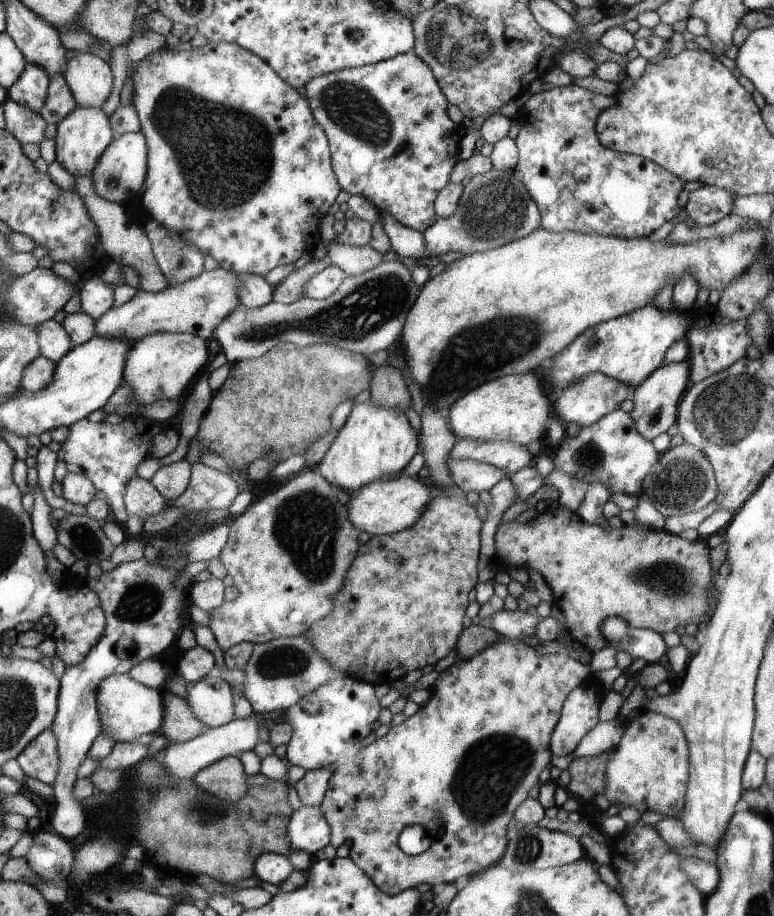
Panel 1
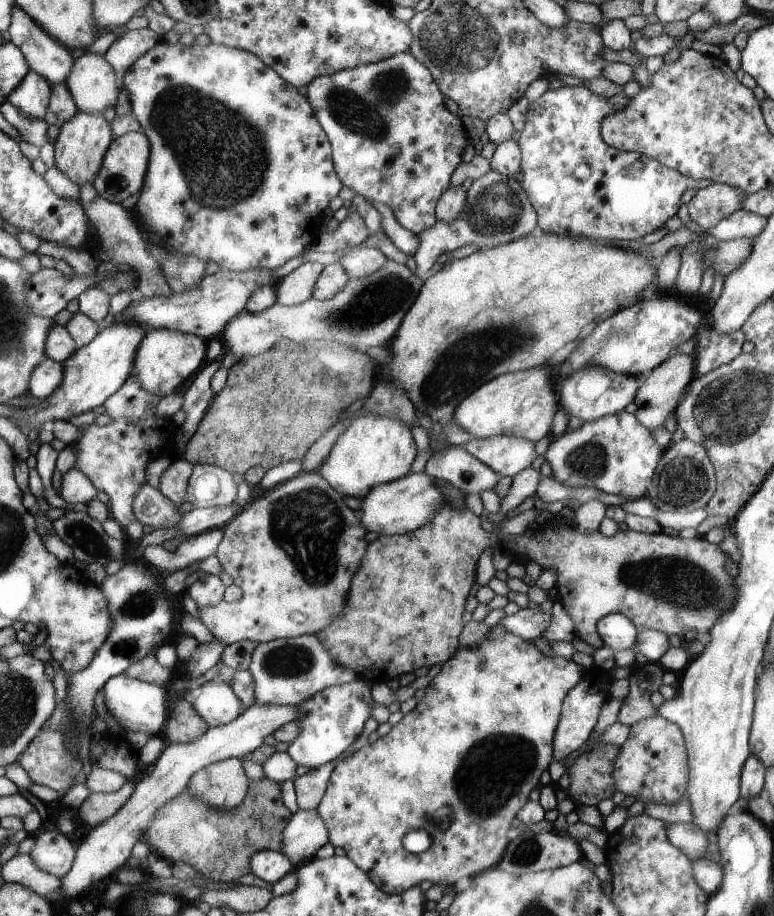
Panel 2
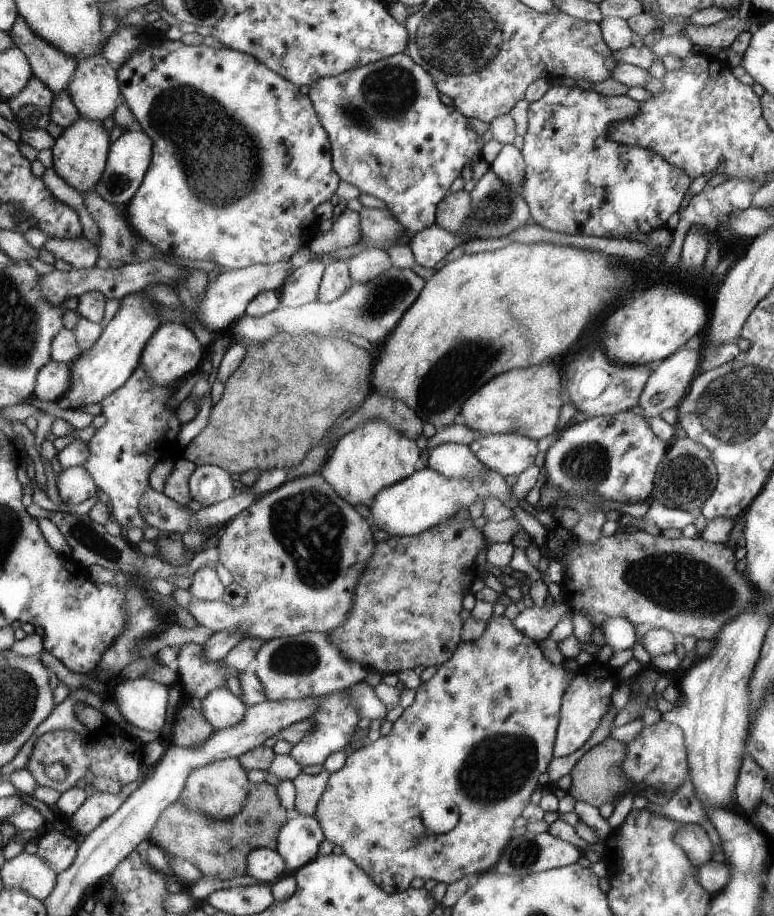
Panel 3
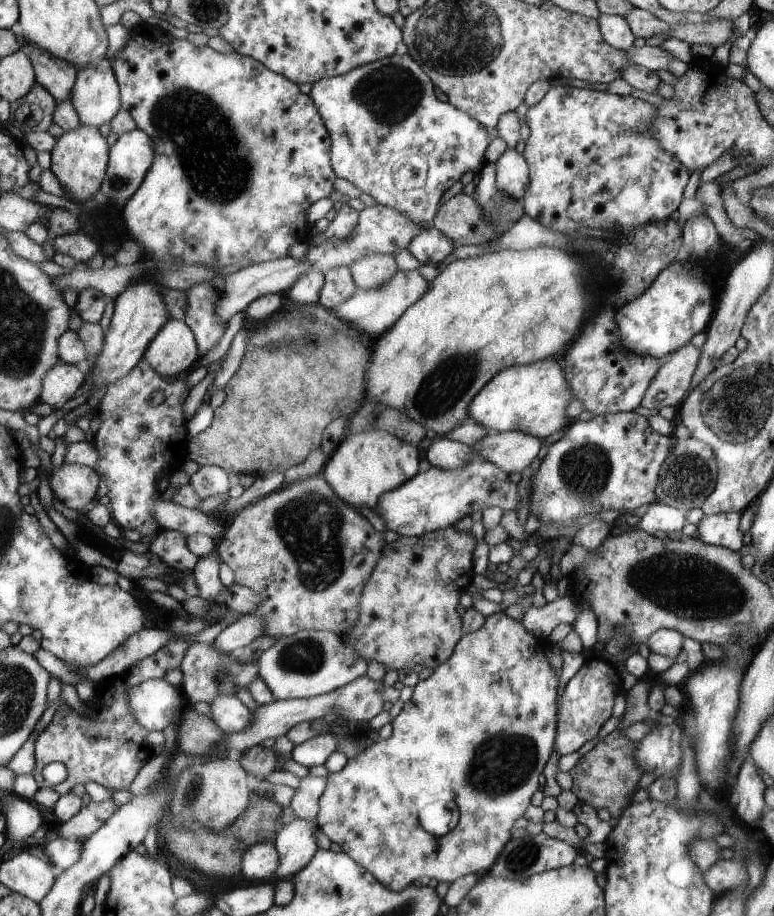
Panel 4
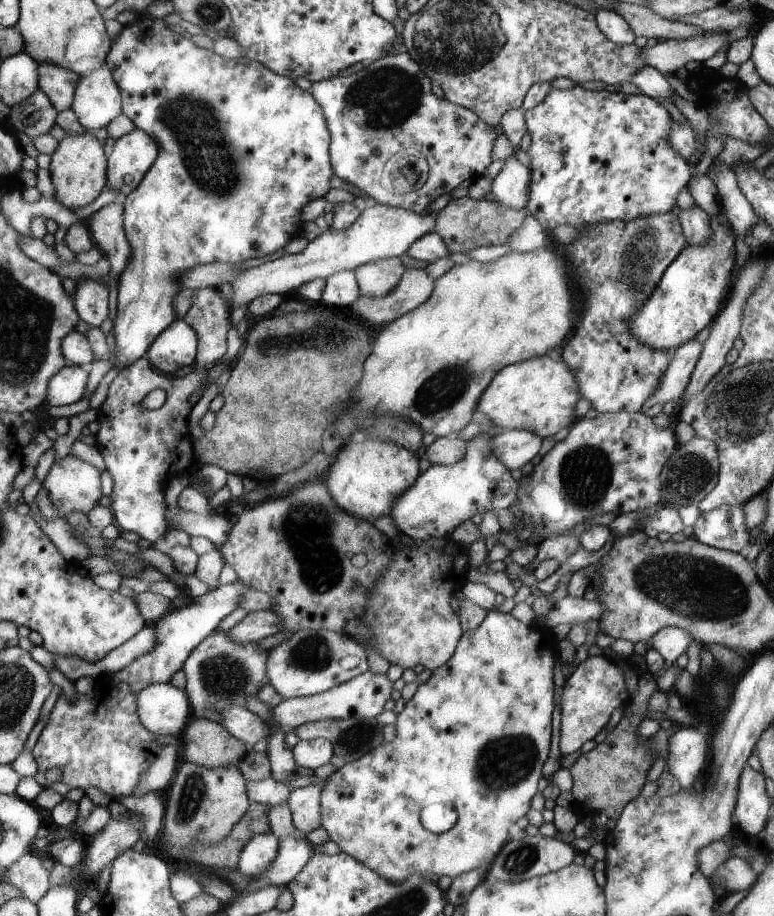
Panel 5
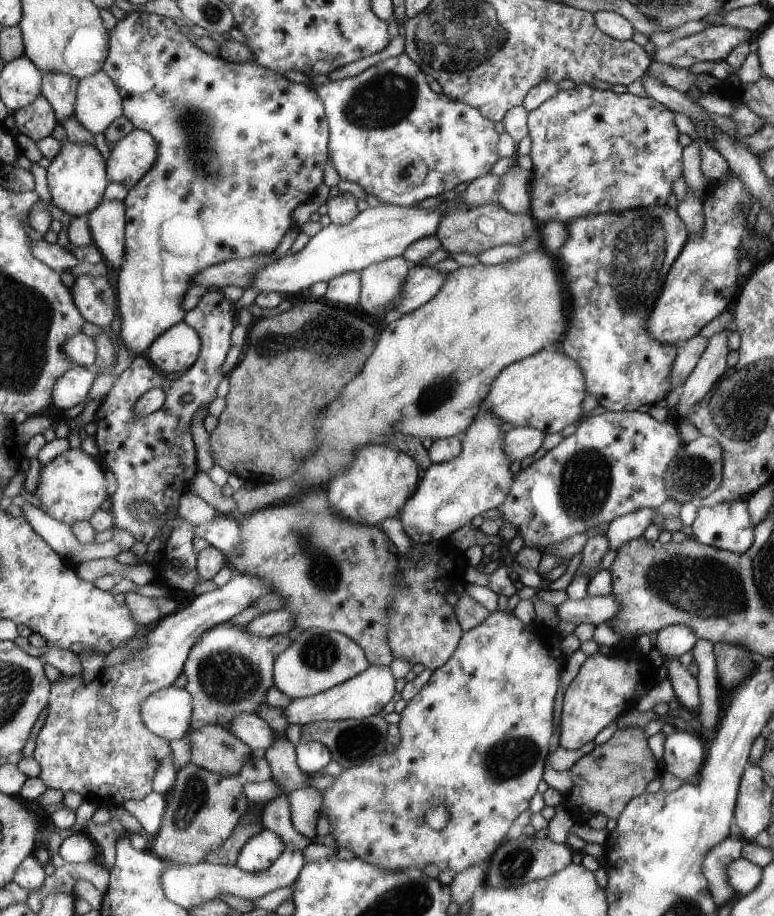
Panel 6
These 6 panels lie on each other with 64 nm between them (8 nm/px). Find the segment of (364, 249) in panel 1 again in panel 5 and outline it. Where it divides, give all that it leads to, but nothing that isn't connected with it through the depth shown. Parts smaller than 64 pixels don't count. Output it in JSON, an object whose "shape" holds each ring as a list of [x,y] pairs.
{"shape":[[[385,257],[363,263],[352,271],[355,273],[360,295],[382,297],[394,288],[404,270],[399,257]]]}

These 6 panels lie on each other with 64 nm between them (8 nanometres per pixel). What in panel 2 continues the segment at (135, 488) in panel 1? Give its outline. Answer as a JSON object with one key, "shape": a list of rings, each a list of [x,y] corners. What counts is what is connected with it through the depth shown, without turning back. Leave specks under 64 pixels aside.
{"shape":[[[147,483],[140,486],[132,500],[132,511],[135,520],[143,524],[151,524],[154,529],[174,527],[183,514],[177,511],[177,505],[165,498],[159,490]]]}

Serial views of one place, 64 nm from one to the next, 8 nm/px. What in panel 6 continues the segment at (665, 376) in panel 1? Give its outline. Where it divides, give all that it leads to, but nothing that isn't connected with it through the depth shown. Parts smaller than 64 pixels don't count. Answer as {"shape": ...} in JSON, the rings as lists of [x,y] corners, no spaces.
{"shape":[[[694,334],[687,341],[679,344],[675,360],[672,362],[670,390],[687,378],[707,346],[708,338]]]}

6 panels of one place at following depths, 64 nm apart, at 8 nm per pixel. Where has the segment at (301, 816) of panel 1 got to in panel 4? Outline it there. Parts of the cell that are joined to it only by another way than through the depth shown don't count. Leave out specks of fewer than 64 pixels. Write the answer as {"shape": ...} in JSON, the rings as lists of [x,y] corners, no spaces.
{"shape":[[[297,817],[280,828],[275,836],[276,853],[280,862],[272,881],[289,879],[311,860],[318,849],[315,838],[317,829],[317,824]]]}

